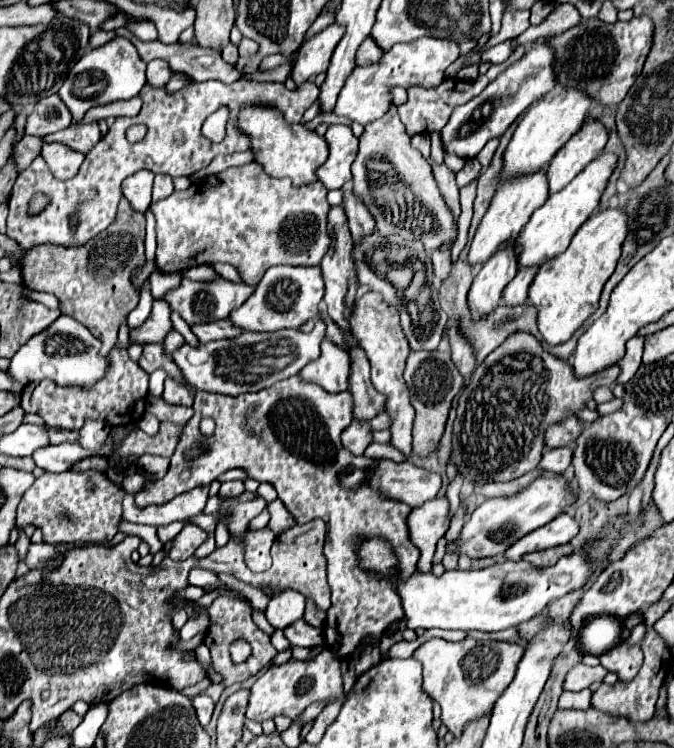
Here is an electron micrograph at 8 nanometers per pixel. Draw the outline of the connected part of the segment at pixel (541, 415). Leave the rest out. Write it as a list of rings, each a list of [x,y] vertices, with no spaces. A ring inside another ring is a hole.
[[[514,332],[474,370],[470,386],[458,398],[452,462],[464,478],[476,484],[510,482],[534,470],[544,450],[546,428],[584,408],[594,388],[614,388],[618,374],[620,368],[612,364],[592,376],[578,378],[566,360],[546,352],[532,334]]]

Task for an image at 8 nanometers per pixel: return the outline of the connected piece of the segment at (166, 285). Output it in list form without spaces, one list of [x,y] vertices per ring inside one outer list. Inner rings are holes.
[[[156,270],[150,276],[150,292],[154,298],[158,298],[164,290],[168,292],[170,288],[176,288],[176,284],[180,284],[180,280],[182,280],[180,274],[164,274],[164,272]]]

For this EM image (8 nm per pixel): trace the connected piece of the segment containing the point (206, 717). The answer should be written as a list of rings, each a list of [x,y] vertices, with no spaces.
[[[198,694],[198,696],[192,698],[192,704],[194,704],[194,708],[196,708],[198,722],[206,728],[208,722],[210,722],[210,718],[212,718],[212,712],[214,712],[214,702],[212,702],[212,698],[206,696],[206,694]]]

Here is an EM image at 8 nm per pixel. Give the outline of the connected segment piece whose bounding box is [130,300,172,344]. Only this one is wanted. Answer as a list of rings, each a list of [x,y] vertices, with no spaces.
[[[154,300],[152,318],[146,320],[140,328],[130,330],[132,344],[148,344],[148,342],[162,342],[168,330],[172,328],[170,322],[170,306],[164,304],[164,300]]]

